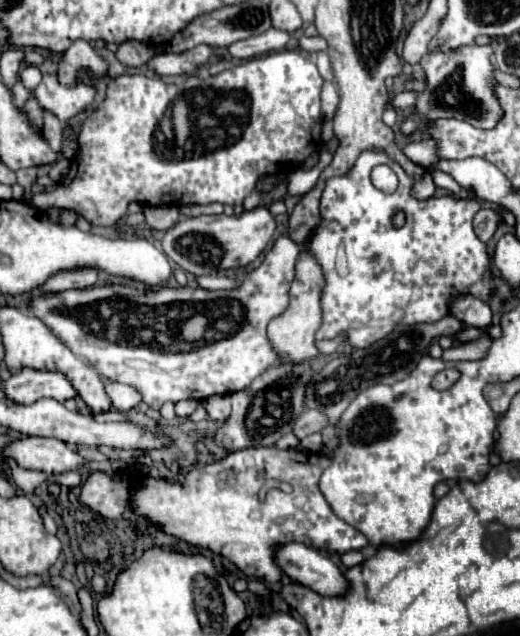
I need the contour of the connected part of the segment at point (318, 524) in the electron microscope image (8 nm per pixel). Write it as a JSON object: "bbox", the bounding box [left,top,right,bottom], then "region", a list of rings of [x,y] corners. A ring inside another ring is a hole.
{"bbox":[132,447,368,583],"region":[[[252,447],[252,449],[242,449],[236,453],[230,453],[226,459],[204,465],[204,467],[194,467],[182,483],[168,483],[164,479],[152,479],[146,477],[140,481],[140,491],[136,491],[136,499],[132,499],[132,509],[140,515],[146,515],[150,521],[158,523],[166,533],[202,547],[210,549],[212,553],[220,555],[222,559],[234,563],[246,577],[256,577],[266,583],[276,583],[282,579],[282,569],[276,563],[276,549],[286,543],[304,543],[306,547],[326,551],[326,553],[346,553],[346,551],[360,551],[368,545],[368,539],[356,531],[352,525],[346,521],[338,519],[330,505],[326,503],[324,495],[318,489],[318,479],[328,467],[332,459],[322,453],[312,453],[312,451],[300,451],[300,449],[276,449],[276,447]],[[258,471],[264,471],[264,479],[278,479],[286,481],[292,485],[292,493],[288,495],[290,501],[280,501],[280,503],[266,503],[260,499],[260,489],[264,487],[264,479],[258,477]]]}

